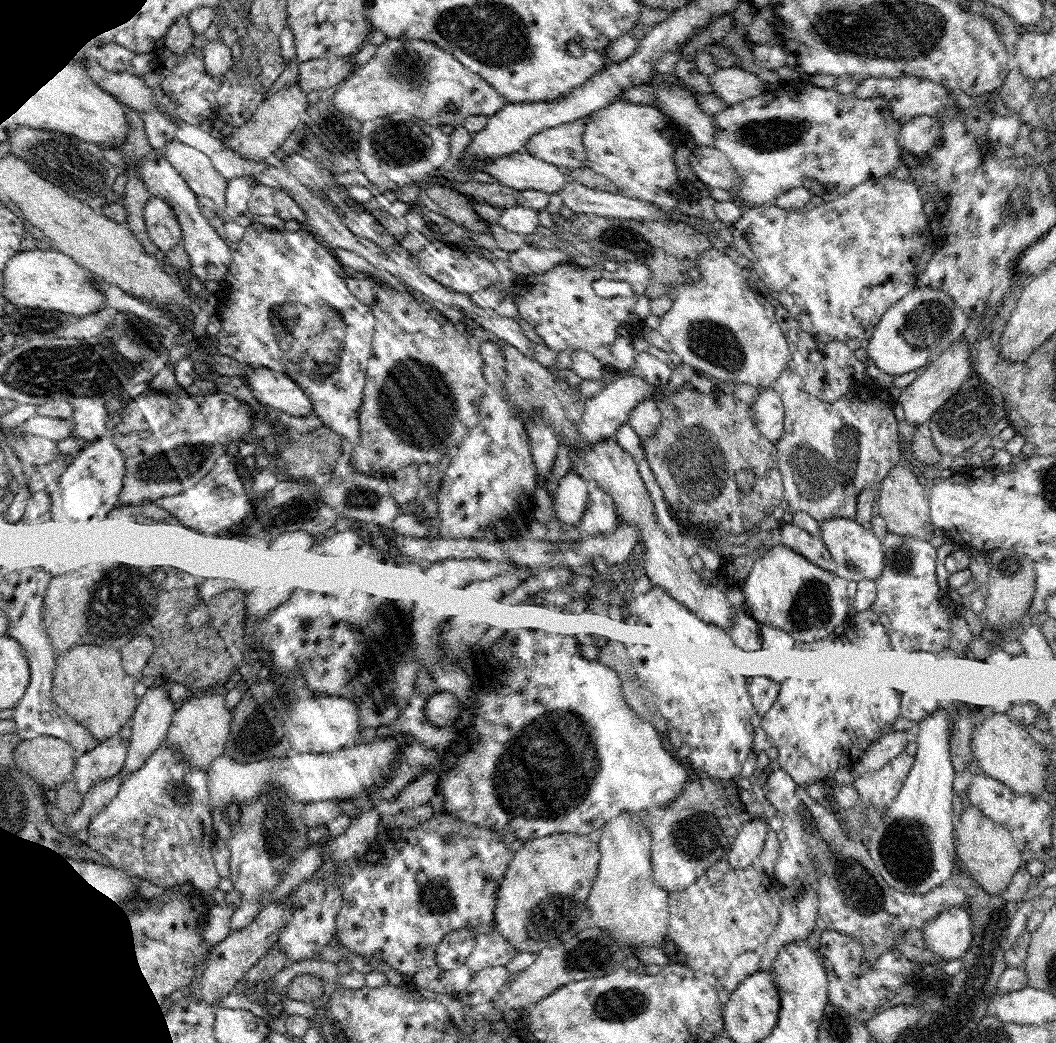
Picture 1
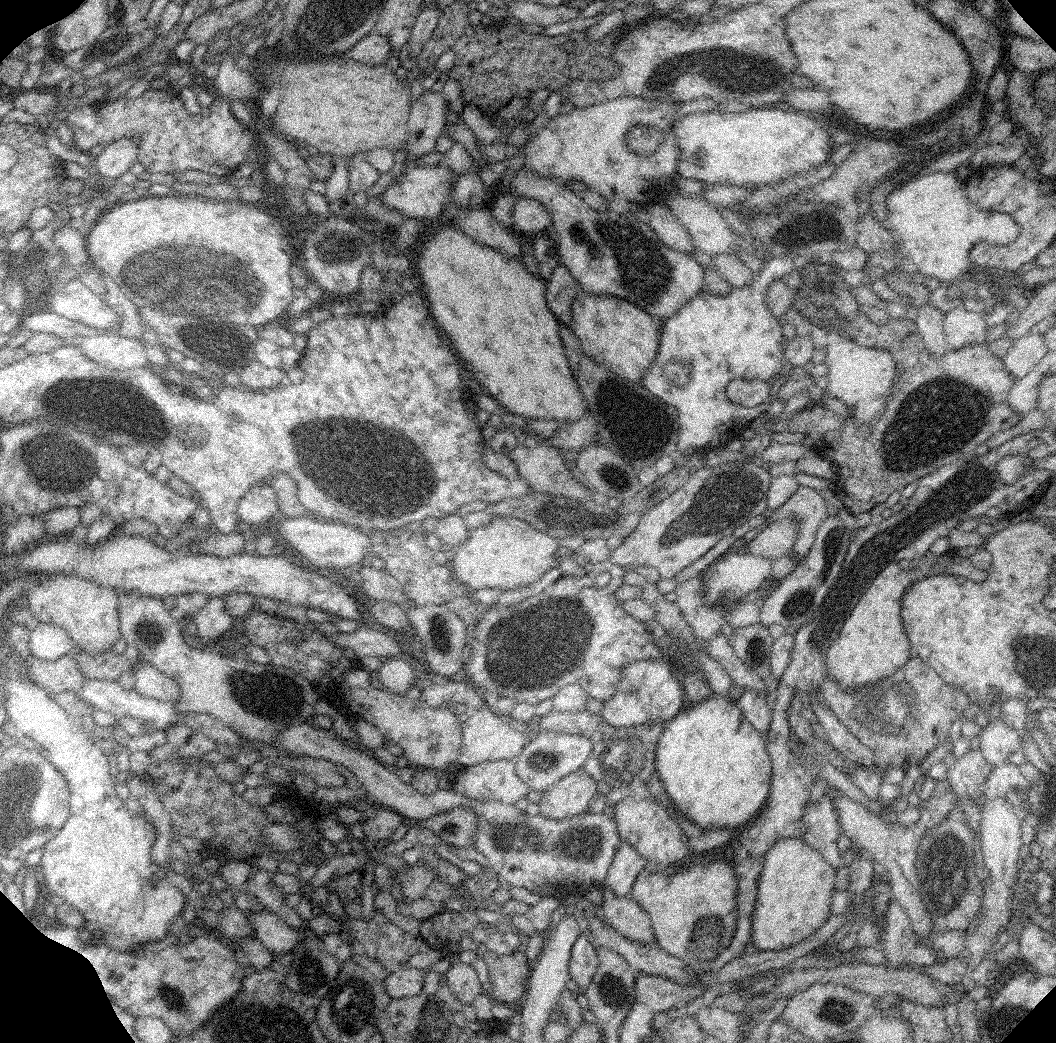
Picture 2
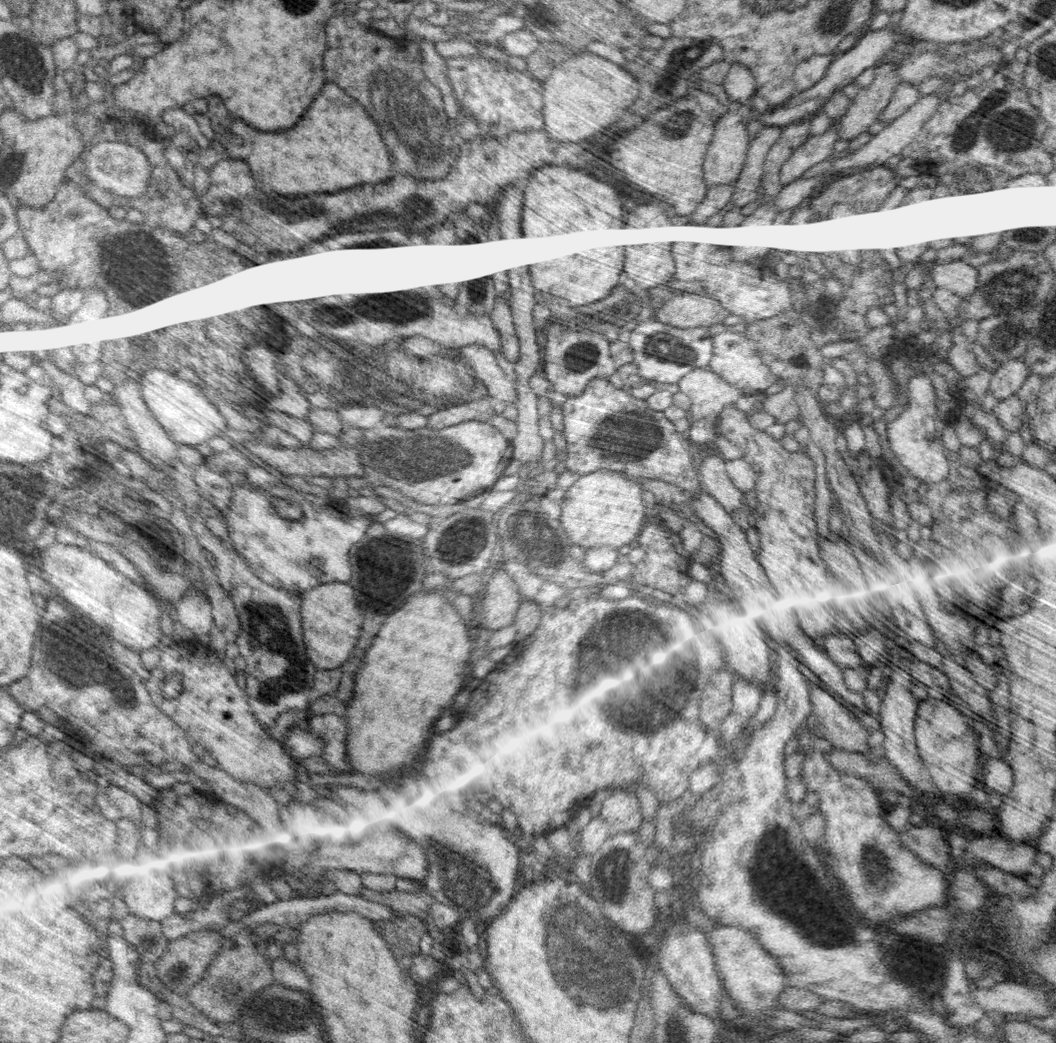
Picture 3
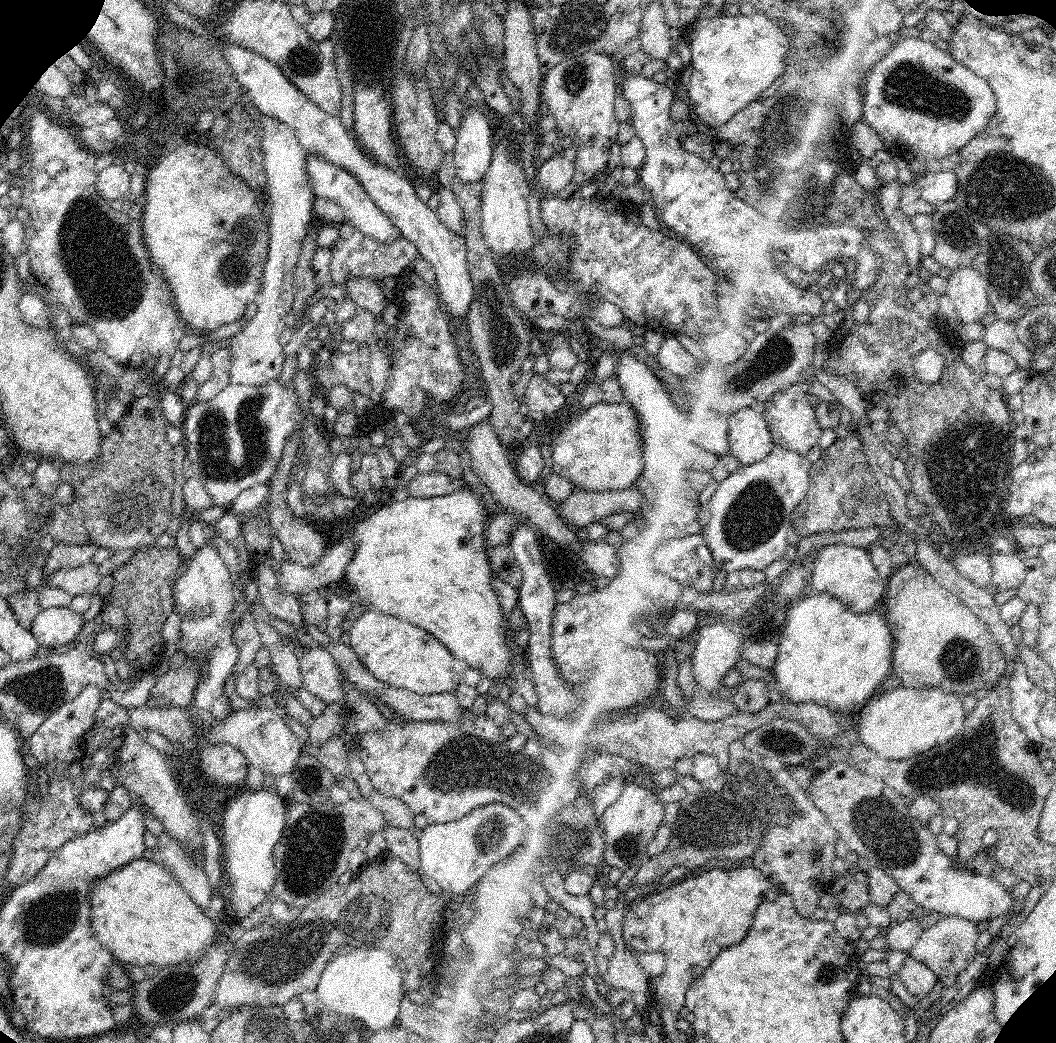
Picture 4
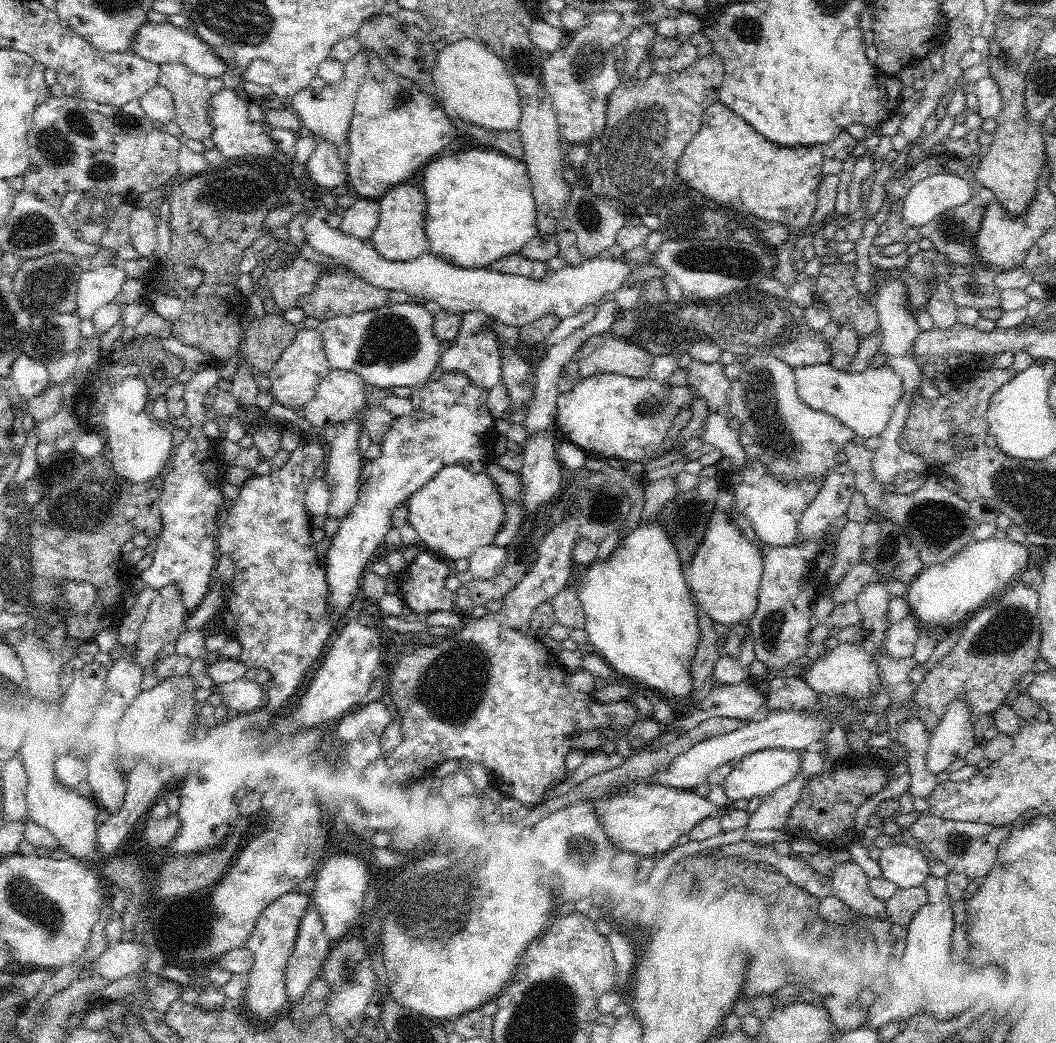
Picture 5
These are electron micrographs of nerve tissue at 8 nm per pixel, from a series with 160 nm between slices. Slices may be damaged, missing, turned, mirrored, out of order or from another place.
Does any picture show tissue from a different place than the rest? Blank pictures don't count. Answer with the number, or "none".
1

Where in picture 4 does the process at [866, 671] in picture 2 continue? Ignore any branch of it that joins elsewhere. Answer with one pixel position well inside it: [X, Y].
[691, 922]

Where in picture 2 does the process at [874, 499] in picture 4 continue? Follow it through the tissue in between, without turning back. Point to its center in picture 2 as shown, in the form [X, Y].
[571, 795]

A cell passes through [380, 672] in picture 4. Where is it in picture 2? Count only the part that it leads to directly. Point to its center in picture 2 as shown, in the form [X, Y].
[620, 338]

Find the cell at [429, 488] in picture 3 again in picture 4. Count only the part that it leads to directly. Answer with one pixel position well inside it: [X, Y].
[592, 631]

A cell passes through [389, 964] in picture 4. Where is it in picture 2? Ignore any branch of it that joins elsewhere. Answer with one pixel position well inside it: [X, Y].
[930, 217]

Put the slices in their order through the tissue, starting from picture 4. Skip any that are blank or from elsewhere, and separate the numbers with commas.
4, 5, 3, 2

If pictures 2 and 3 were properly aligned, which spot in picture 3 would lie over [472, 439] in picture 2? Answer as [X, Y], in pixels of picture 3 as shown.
[515, 655]

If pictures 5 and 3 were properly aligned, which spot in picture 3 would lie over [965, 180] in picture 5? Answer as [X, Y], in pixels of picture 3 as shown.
[90, 146]

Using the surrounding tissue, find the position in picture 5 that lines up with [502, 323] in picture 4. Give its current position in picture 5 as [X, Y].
[393, 652]

